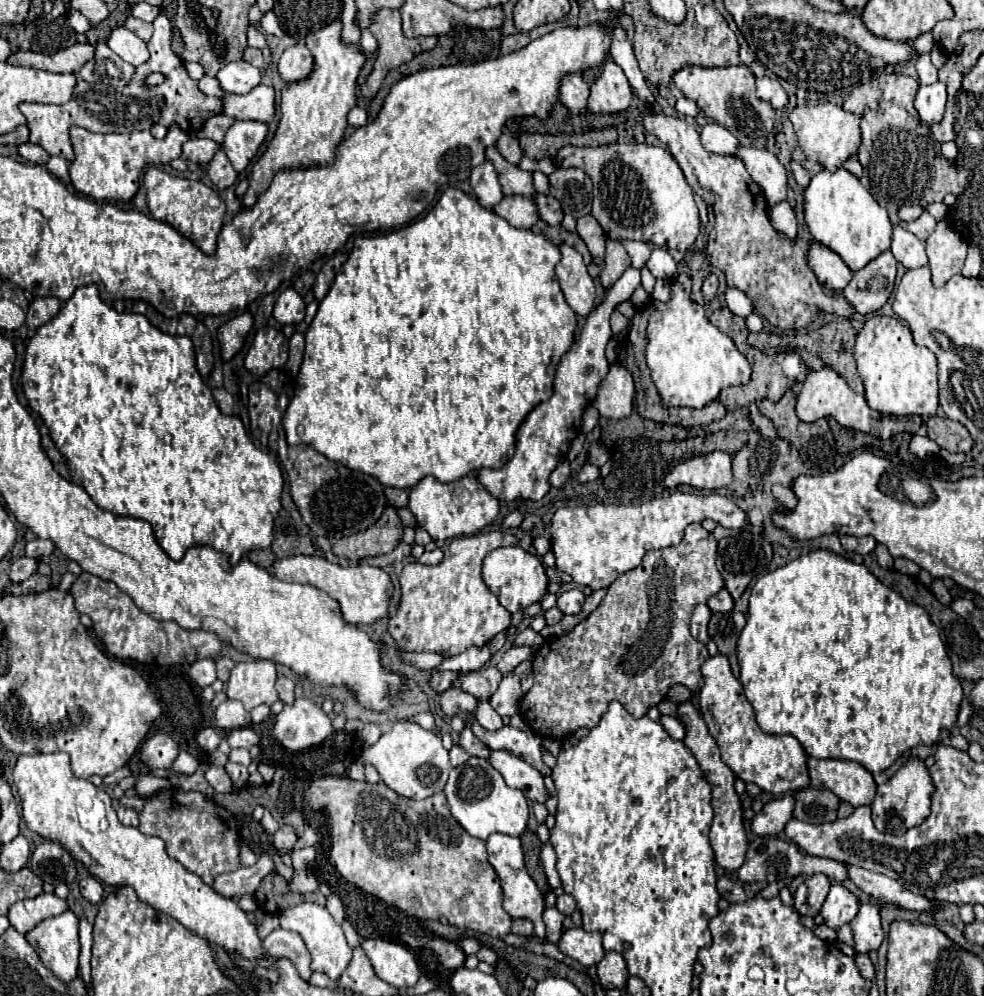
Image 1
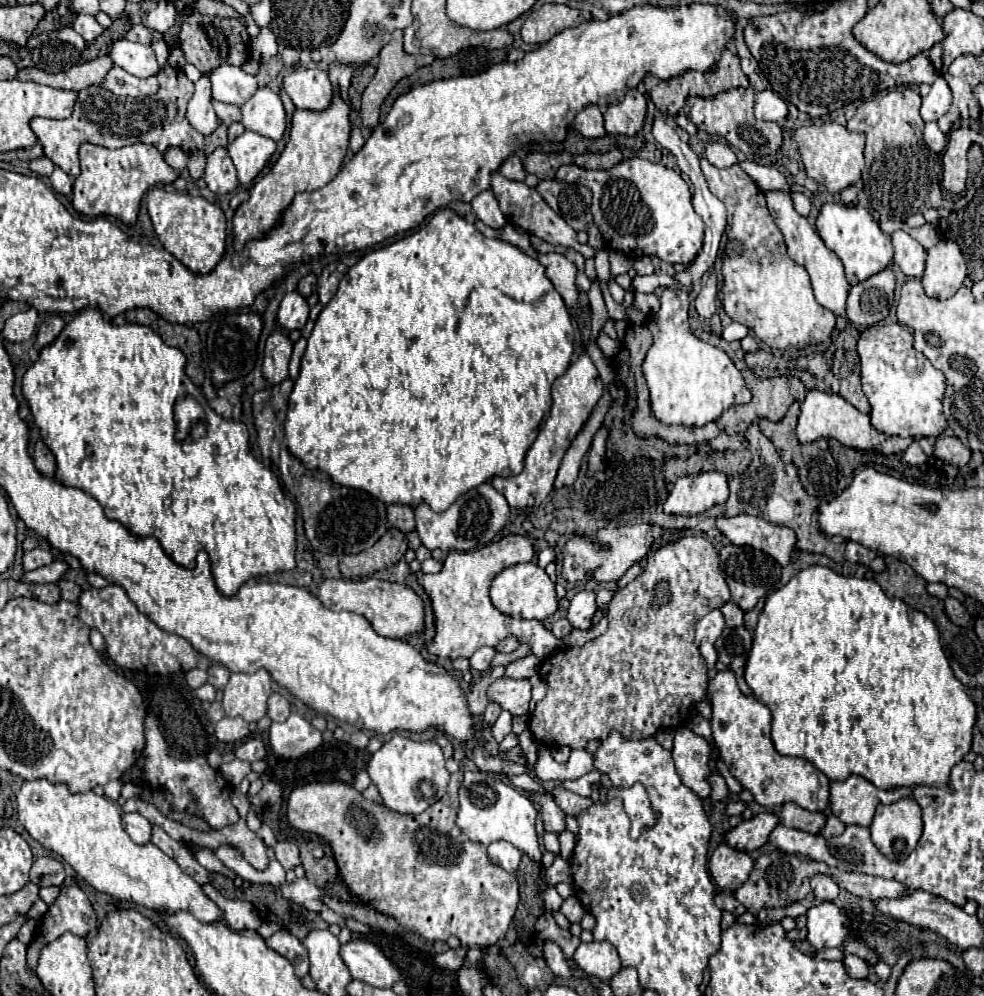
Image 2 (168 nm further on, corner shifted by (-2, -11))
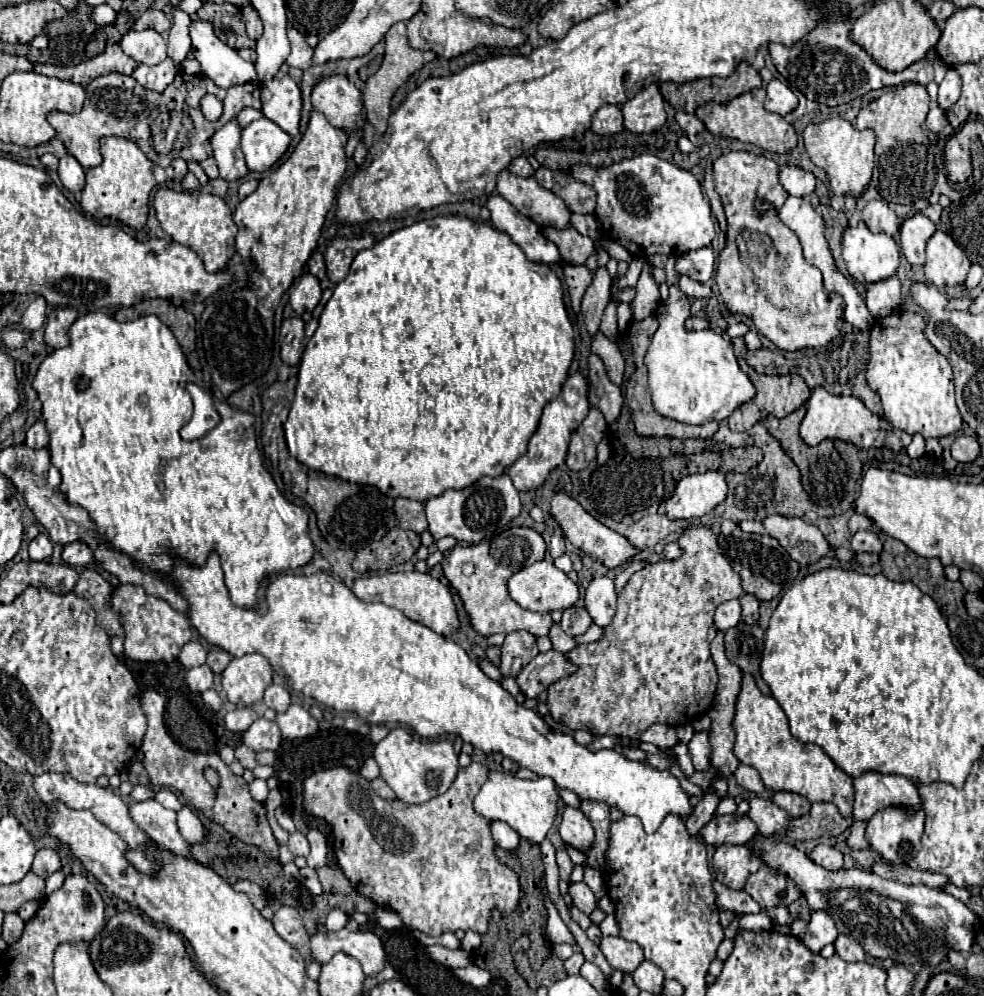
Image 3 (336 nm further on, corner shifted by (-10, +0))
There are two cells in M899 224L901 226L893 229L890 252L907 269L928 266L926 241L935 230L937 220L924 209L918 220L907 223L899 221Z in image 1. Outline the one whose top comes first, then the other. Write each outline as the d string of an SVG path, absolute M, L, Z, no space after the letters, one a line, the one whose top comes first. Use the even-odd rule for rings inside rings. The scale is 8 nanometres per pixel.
M924 209L918 220L907 223L899 221L899 224L901 224L901 227L905 227L909 232L914 234L914 236L917 236L919 240L927 241L927 238L929 238L929 235L935 230L938 222Z
M895 226L893 229L890 252L896 260L907 269L928 266L926 241L921 241L905 227Z

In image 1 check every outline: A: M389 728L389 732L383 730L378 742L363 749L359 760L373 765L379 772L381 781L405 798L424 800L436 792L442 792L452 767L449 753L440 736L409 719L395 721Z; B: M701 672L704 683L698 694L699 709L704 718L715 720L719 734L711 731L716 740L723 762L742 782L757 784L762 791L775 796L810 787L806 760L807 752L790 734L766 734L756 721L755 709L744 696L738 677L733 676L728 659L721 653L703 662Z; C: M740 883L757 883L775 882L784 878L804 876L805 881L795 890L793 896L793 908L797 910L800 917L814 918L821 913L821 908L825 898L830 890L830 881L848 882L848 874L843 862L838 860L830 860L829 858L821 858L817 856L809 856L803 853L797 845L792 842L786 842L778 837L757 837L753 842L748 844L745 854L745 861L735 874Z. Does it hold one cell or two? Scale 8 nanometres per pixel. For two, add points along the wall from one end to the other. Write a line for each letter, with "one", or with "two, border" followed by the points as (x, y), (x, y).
A: one
B: one
C: two, border (804, 876), (824, 873), (831, 879)

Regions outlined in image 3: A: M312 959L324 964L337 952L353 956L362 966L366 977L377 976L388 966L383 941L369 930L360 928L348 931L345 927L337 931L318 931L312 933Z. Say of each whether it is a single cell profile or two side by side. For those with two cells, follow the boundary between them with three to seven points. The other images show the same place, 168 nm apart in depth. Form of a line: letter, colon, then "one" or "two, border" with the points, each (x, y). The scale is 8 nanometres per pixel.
A: one

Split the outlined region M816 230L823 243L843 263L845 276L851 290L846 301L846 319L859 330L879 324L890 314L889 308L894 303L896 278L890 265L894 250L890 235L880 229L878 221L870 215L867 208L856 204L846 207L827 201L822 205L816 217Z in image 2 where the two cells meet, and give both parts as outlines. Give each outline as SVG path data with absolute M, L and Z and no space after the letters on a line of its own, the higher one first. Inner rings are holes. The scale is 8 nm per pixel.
M827 201L822 205L816 218L815 228L818 235L821 236L827 249L835 253L843 263L849 285L858 285L892 264L894 250L891 237L880 229L878 221L870 215L867 208L856 204L846 207L843 204Z
M890 266L858 285L851 286L846 319L859 330L879 324L890 314L896 278Z

